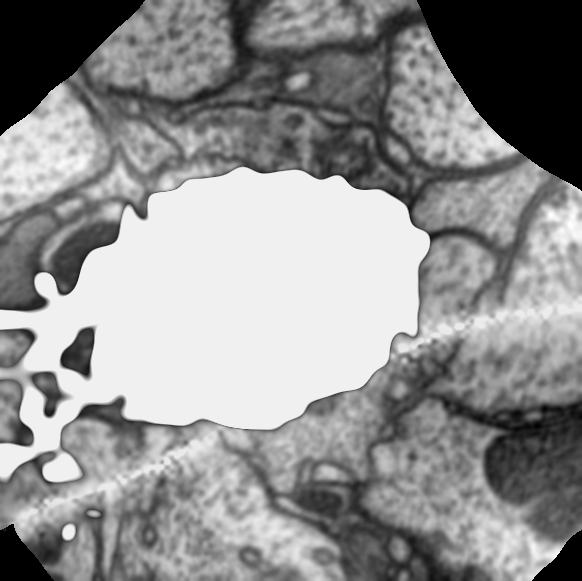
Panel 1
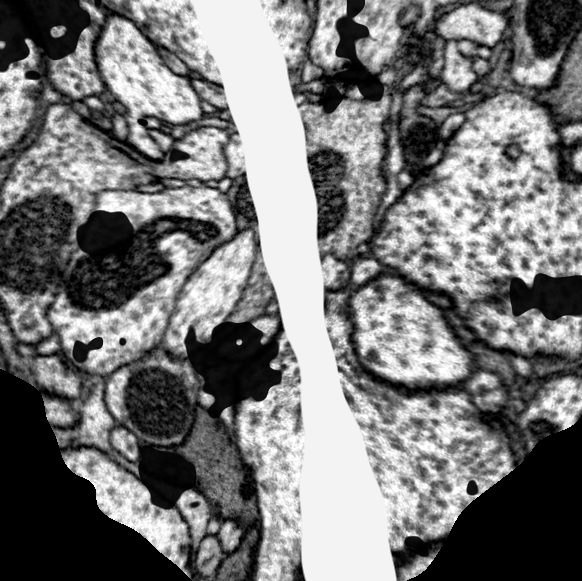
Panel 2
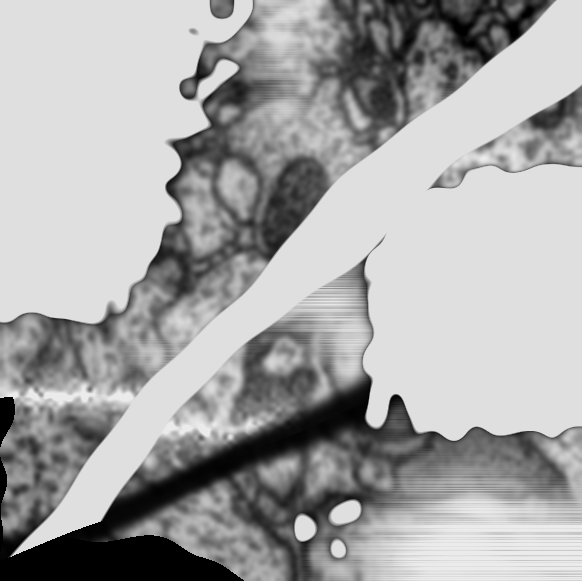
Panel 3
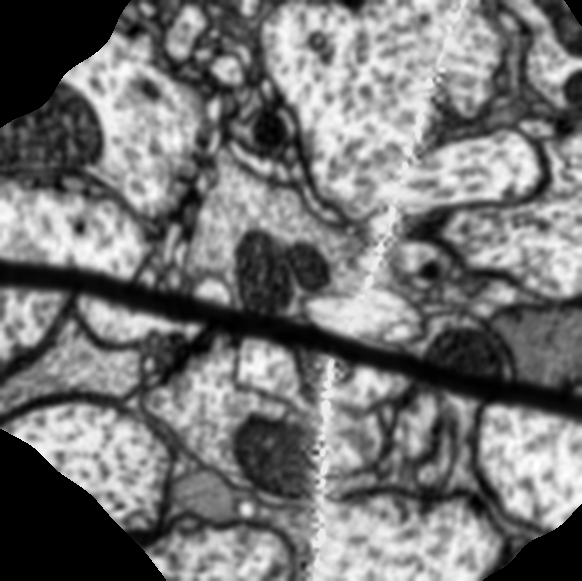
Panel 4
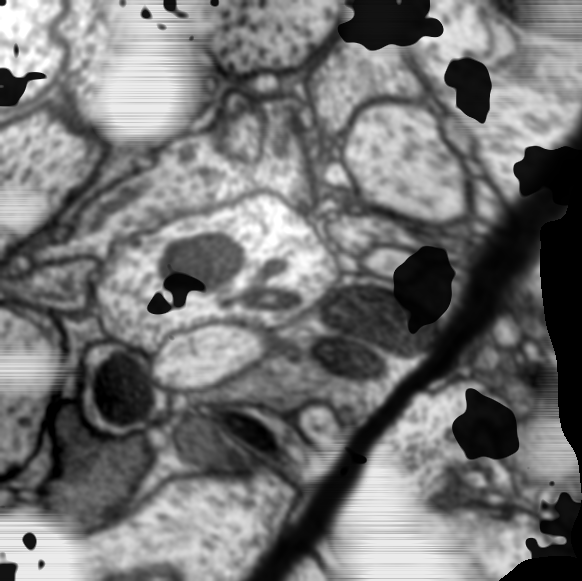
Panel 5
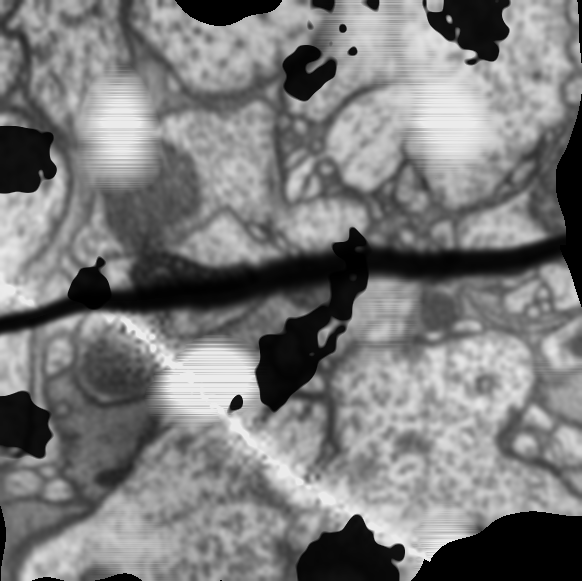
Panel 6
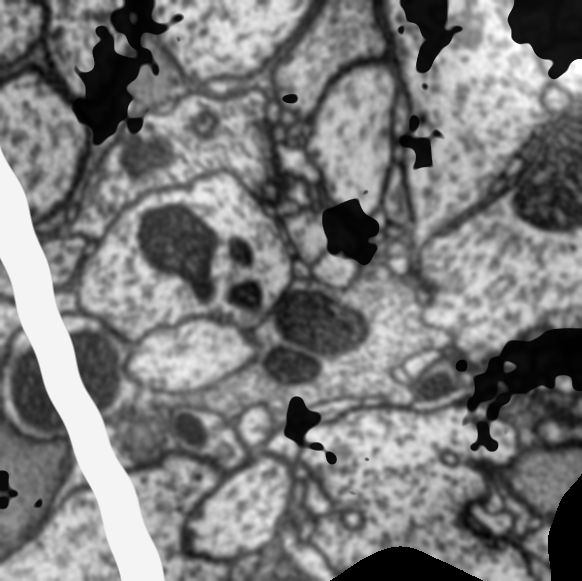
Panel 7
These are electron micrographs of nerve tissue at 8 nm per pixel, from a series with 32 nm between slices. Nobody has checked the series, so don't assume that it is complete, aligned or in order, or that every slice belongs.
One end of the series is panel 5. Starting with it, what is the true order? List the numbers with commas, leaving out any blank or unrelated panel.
5, 1, 7, 3, 4, 2, 6

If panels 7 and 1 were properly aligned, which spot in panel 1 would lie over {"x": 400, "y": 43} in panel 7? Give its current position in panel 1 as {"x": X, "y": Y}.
{"x": 525, "y": 247}

